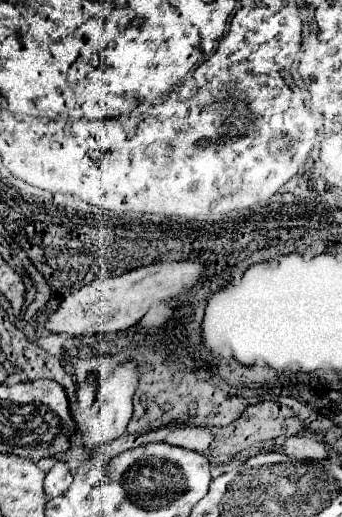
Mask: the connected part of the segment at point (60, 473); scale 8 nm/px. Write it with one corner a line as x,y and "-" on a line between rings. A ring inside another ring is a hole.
57,461
55,467
45,475
45,481
43,481
43,493
45,493
45,497
53,499
53,497
63,495
69,489
71,481
73,481
73,477
65,469
63,461

